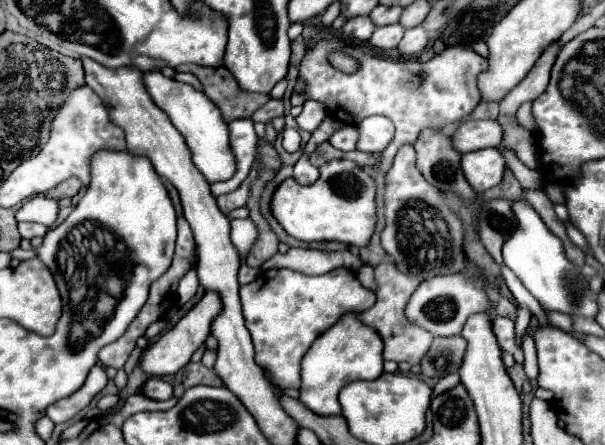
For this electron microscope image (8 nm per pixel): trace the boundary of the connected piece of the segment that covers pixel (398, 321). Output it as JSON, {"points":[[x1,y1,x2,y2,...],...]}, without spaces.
{"points":[[381,262,375,266,375,280,377,280,377,302,373,308,361,312,357,318,365,324,377,330,377,334,383,340,383,360,393,360,393,362,409,362,409,364,419,364,421,358,427,354,427,348,431,346,433,336,411,324,405,318,405,304,409,302,409,296,415,292,415,288,421,284,421,280,397,272,393,262]]}

